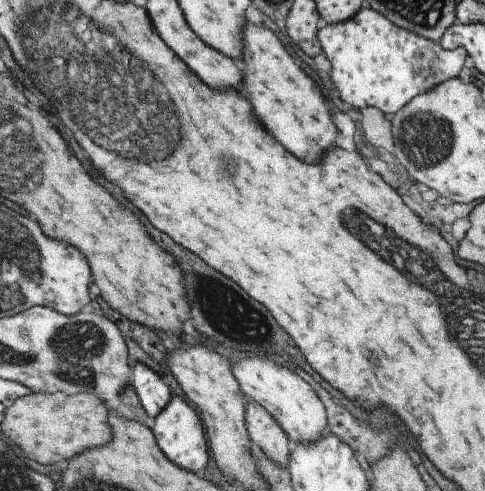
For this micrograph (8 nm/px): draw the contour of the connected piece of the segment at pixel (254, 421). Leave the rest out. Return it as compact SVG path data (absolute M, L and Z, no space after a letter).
M254 400L246 405L246 428L256 450L287 470L292 445L276 419Z

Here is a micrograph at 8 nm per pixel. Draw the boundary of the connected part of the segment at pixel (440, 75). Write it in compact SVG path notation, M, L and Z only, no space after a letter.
M372 7L360 9L352 18L344 22L327 24L319 29L317 37L324 54L332 64L332 69L327 75L336 86L341 99L354 108L364 109L371 106L386 114L396 114L418 94L432 90L445 80L458 77L467 56L467 52L462 47L444 50L440 43L437 44L435 41L396 26Z

